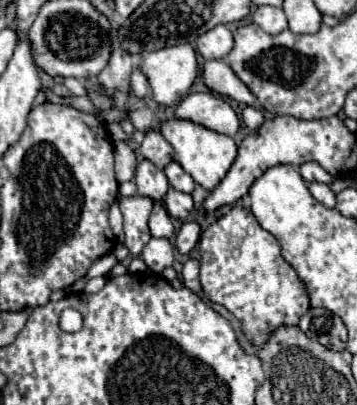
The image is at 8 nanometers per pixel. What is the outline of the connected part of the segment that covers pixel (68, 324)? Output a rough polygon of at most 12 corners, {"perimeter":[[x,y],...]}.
{"perimeter":[[63,311],[63,331],[79,331],[83,319],[77,311]]}

